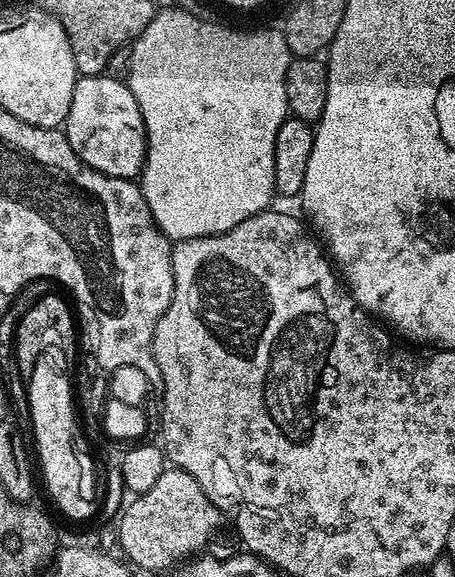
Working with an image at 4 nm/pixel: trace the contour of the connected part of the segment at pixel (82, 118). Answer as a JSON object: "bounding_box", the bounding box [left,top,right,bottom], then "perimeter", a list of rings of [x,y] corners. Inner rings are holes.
{"bounding_box":[62,73,148,180],"perimeter":[[[108,73],[80,75],[62,130],[70,145],[80,154],[80,160],[95,171],[135,180],[144,169],[148,135],[144,132],[144,118],[138,109],[138,101],[134,101],[134,93],[130,93],[123,79],[114,79]]]}

